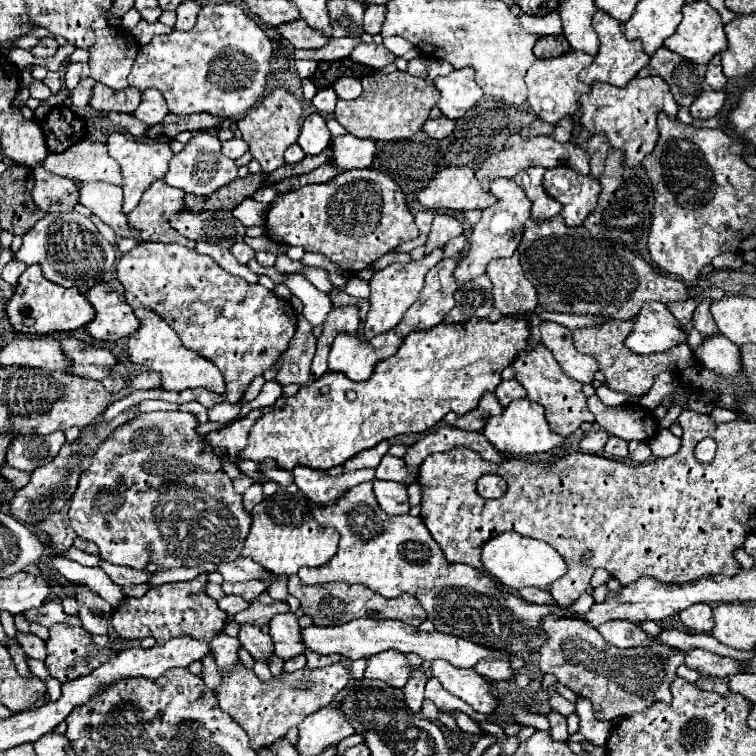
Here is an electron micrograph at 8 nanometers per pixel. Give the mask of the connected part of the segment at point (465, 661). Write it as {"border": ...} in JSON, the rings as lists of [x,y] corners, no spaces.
{"border":[[[358,618],[352,620],[344,626],[334,626],[334,628],[322,628],[322,626],[312,626],[302,630],[302,638],[308,650],[318,652],[318,654],[340,654],[348,660],[358,660],[358,658],[370,658],[372,654],[384,652],[384,650],[396,650],[402,654],[418,654],[424,660],[448,660],[450,664],[458,668],[474,668],[474,664],[482,658],[510,658],[508,654],[488,650],[484,646],[478,646],[474,642],[468,642],[464,638],[456,638],[450,634],[440,634],[440,632],[422,632],[414,626],[408,626],[398,620],[372,620],[372,618]]]}

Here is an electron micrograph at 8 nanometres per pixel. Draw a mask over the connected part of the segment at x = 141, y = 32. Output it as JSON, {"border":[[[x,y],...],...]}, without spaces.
{"border":[[[140,20],[138,26],[132,30],[132,36],[144,46],[144,44],[148,44],[154,36],[158,36],[158,34],[170,34],[172,30],[174,30],[174,28],[170,28],[170,26],[162,26],[160,22],[150,24],[150,22],[146,22],[146,20]]]}

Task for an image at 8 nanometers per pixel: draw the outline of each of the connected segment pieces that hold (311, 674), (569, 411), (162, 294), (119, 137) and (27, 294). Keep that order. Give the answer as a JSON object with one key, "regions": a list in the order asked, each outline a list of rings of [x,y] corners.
{"regions":[[[[240,660],[230,672],[222,672],[222,684],[216,688],[220,710],[228,712],[248,734],[254,750],[272,746],[278,738],[284,738],[292,726],[298,726],[306,716],[314,714],[322,706],[328,706],[334,696],[348,684],[350,672],[344,664],[324,666],[320,670],[296,670],[282,672],[280,678],[262,682],[254,670],[246,668]]],[[[538,344],[532,350],[520,352],[520,356],[514,360],[512,368],[516,370],[516,380],[528,390],[528,398],[532,402],[538,402],[546,410],[546,420],[553,432],[563,437],[569,437],[585,422],[595,422],[594,415],[586,406],[586,396],[582,394],[582,384],[568,378],[558,362],[554,360],[552,352],[546,350],[546,346]]],[[[138,244],[118,260],[116,278],[122,282],[126,300],[132,308],[152,308],[180,336],[188,350],[218,366],[224,376],[226,390],[224,394],[204,388],[181,392],[134,390],[126,398],[116,400],[106,408],[106,420],[112,420],[116,414],[142,400],[166,400],[176,404],[196,400],[204,408],[212,408],[220,402],[236,404],[242,400],[242,394],[254,376],[272,368],[296,332],[296,312],[288,300],[278,298],[272,290],[266,290],[260,284],[248,284],[242,278],[228,274],[224,268],[216,266],[212,258],[180,244]]],[[[112,132],[108,136],[106,148],[108,148],[108,154],[120,164],[120,170],[122,170],[122,178],[124,178],[122,180],[122,190],[124,190],[122,210],[124,210],[124,214],[128,214],[140,202],[140,196],[144,194],[144,190],[148,190],[148,186],[152,182],[156,182],[156,180],[166,176],[168,162],[172,158],[172,150],[170,150],[168,142],[160,142],[160,140],[154,140],[154,142],[134,142],[126,134],[120,134],[120,132]]],[[[36,264],[28,266],[22,272],[22,276],[18,278],[18,286],[14,288],[14,294],[4,310],[12,328],[24,334],[54,334],[62,330],[70,332],[80,326],[86,326],[94,316],[94,308],[76,288],[60,288],[54,282],[48,282],[42,276],[40,266]]]]}

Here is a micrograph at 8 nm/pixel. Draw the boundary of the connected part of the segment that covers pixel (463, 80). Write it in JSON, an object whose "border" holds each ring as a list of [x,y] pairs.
{"border":[[[472,68],[452,70],[448,76],[438,76],[434,78],[434,86],[442,94],[438,108],[452,120],[462,118],[466,110],[482,98],[482,88],[476,84]]]}

